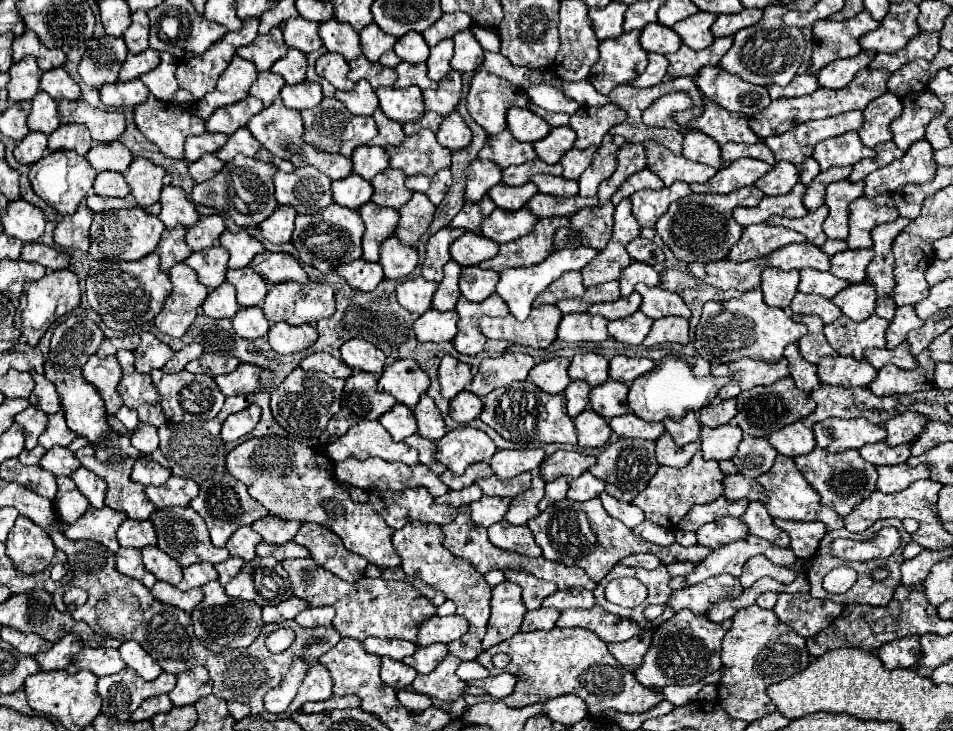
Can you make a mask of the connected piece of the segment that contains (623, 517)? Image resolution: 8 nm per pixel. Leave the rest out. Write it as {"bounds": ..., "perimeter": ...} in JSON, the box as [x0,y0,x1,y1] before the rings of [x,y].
{"bounds":[599,492,645,528],"perimeter":[[[605,492],[599,498],[601,498],[603,508],[607,510],[607,514],[613,516],[613,518],[617,518],[617,520],[621,520],[627,528],[635,528],[637,524],[641,524],[645,520],[643,510],[637,508],[637,506],[633,506],[633,504],[625,504],[621,500],[615,500],[613,496],[609,496]]]}

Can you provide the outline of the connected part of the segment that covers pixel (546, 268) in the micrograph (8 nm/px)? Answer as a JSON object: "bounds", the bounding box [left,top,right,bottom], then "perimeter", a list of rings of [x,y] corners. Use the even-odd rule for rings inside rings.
{"bounds":[497,248,595,320],"perimeter":[[[575,248],[575,250],[555,250],[551,252],[541,264],[535,264],[535,266],[529,266],[529,268],[509,268],[505,272],[501,272],[501,278],[497,282],[497,294],[507,302],[511,314],[517,318],[517,320],[525,320],[531,312],[531,304],[533,300],[537,298],[539,292],[543,292],[551,282],[555,282],[563,272],[569,272],[569,270],[575,270],[579,272],[587,262],[591,262],[595,258],[595,250],[593,248]]]}

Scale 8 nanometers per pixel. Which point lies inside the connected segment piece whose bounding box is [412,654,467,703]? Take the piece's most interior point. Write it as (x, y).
(442, 684)

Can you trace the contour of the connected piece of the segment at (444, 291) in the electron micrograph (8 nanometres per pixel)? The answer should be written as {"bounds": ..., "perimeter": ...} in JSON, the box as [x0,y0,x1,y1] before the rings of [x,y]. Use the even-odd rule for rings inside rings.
{"bounds":[433,262,461,310],"perimeter":[[[447,262],[445,264],[445,278],[443,282],[439,284],[437,292],[433,294],[433,308],[435,310],[455,310],[455,304],[461,296],[459,292],[459,286],[457,286],[457,280],[459,280],[459,272],[461,272],[461,266],[457,262]]]}

